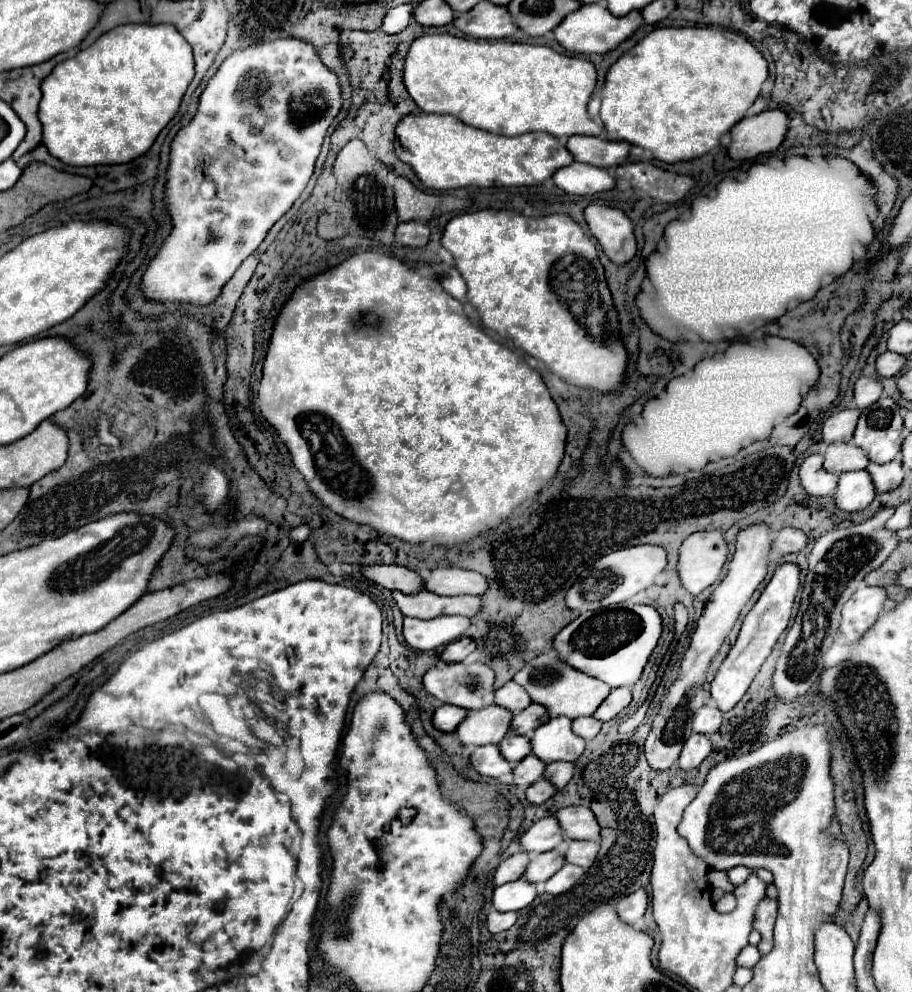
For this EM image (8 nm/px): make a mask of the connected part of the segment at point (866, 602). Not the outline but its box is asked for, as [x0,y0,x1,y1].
[838,587,886,641]

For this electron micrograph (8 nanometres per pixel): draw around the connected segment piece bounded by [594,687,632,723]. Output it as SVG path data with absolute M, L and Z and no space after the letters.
M618 687L618 689L612 689L610 695L600 703L600 707L596 709L594 717L598 721L610 721L612 717L616 717L624 707L628 707L632 699L632 687Z

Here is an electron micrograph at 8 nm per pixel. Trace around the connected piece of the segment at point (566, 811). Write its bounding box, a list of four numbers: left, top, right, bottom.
[556,805,598,841]

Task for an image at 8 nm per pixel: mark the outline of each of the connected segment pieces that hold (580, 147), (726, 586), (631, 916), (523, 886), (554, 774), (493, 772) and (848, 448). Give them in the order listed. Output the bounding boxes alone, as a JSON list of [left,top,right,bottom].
[[566,135,630,169],[644,523,774,771],[618,889,648,923],[492,879,536,913],[544,763,574,789],[470,745,512,779],[824,443,868,473]]

